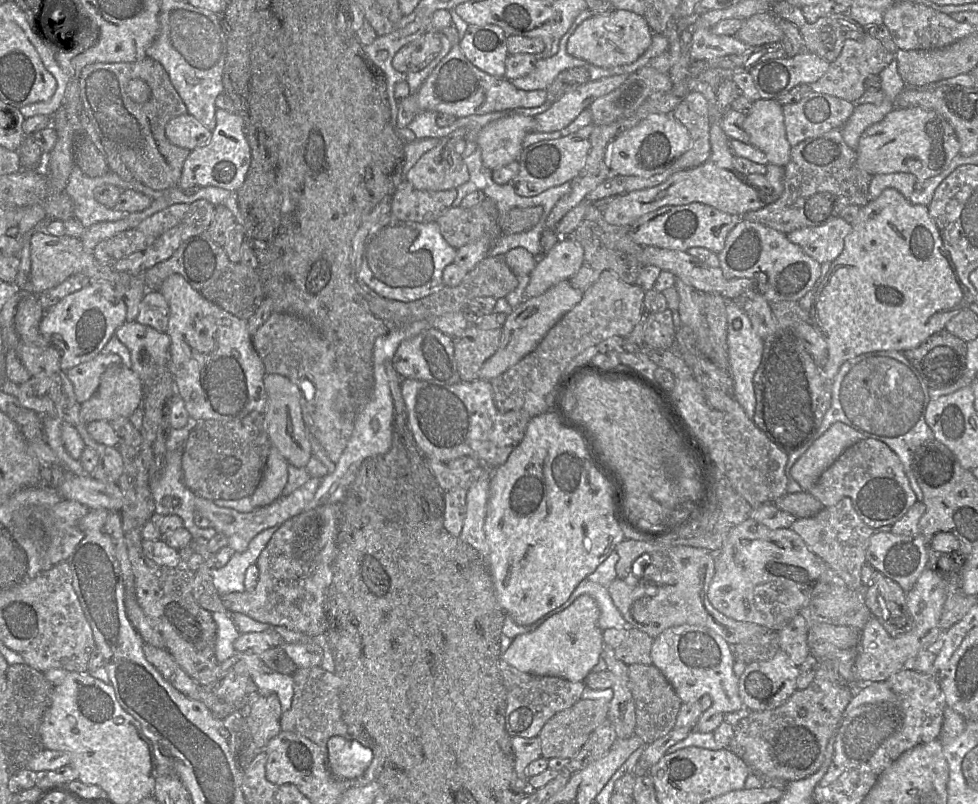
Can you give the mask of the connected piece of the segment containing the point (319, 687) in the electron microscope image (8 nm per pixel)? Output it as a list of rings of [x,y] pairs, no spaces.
[[[320,666],[297,668],[293,677],[293,697],[289,710],[282,712],[280,727],[282,731],[298,733],[327,754],[327,741],[332,736],[341,736],[347,740],[355,740],[349,733],[343,720],[341,710],[341,680],[332,672]]]

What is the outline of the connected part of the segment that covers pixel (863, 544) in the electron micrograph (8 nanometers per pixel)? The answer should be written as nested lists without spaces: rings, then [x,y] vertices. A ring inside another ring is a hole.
[[[845,497],[836,505],[823,507],[816,515],[797,518],[790,526],[806,543],[809,549],[827,564],[853,591],[866,590],[861,580],[861,569],[866,563],[866,552],[874,530],[866,525],[855,511],[850,498]]]

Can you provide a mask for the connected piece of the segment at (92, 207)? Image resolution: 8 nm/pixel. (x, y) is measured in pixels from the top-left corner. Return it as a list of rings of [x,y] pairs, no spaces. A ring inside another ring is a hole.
[[[74,165],[65,192],[74,204],[74,217],[87,228],[95,223],[118,221],[126,216],[125,212],[107,208],[94,198],[94,189],[103,184],[112,184],[121,190],[133,189],[152,198],[159,198],[158,193],[138,181],[126,182],[115,172],[108,171],[100,177],[89,177]]]

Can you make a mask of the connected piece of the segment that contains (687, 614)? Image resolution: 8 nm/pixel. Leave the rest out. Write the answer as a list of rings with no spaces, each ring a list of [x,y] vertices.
[[[676,545],[673,548],[671,548],[671,550],[669,551],[669,558],[671,560],[671,569],[670,570],[668,570],[666,572],[662,572],[659,575],[650,575],[648,578],[648,581],[638,581],[641,578],[641,576],[633,575],[632,570],[631,570],[631,575],[629,575],[627,578],[625,578],[625,579],[616,578],[615,580],[613,580],[609,584],[607,589],[608,589],[609,595],[612,599],[614,605],[617,607],[617,609],[619,610],[619,612],[621,613],[621,615],[623,616],[625,621],[627,622],[627,627],[628,628],[637,628],[637,629],[645,632],[646,634],[648,634],[650,637],[656,638],[664,630],[668,629],[670,627],[680,626],[683,624],[704,626],[704,627],[712,629],[714,632],[716,632],[718,635],[720,635],[728,644],[730,644],[730,646],[734,646],[738,643],[741,643],[744,640],[751,638],[752,636],[762,635],[762,634],[766,633],[767,631],[773,631],[773,630],[769,630],[769,629],[767,629],[763,626],[760,626],[758,624],[755,624],[755,623],[742,622],[742,621],[737,621],[732,618],[729,618],[729,617],[725,616],[724,614],[722,614],[721,612],[719,612],[717,609],[715,609],[713,607],[713,605],[710,603],[710,601],[708,599],[708,589],[710,587],[710,584],[711,584],[712,579],[715,574],[715,553],[717,553],[717,552],[711,552],[711,551],[709,551],[707,549],[703,549],[703,548],[696,548],[696,547],[685,546],[685,545]]]

